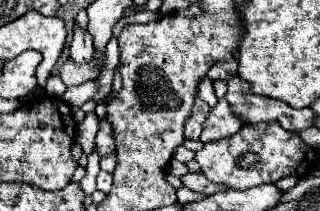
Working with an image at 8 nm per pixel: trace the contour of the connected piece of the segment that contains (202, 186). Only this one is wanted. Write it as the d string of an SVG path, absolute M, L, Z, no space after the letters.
M187 173L185 177L181 177L181 181L191 191L205 193L205 195L213 195L213 193L219 193L219 191L229 191L227 185L223 185L223 183L219 183L219 185L211 183L203 173Z

